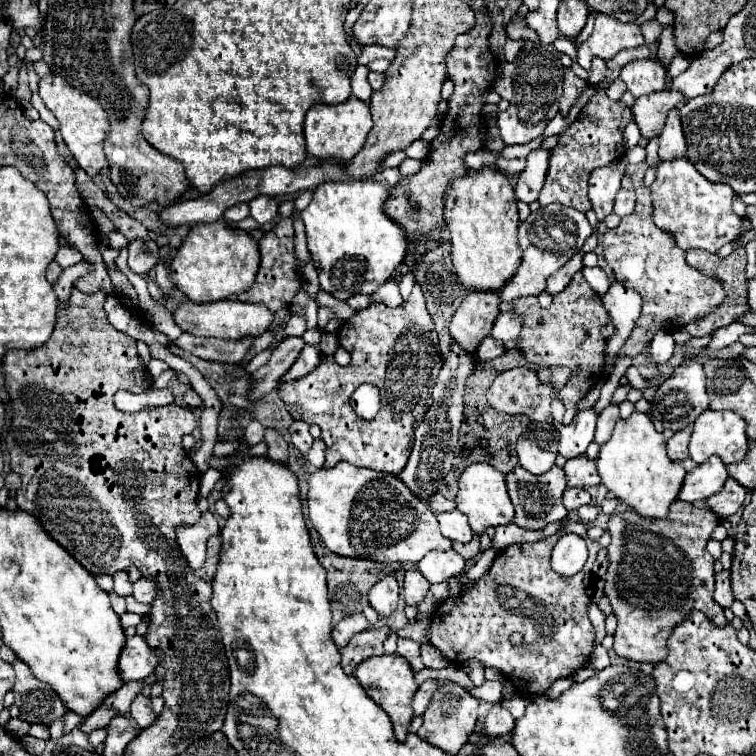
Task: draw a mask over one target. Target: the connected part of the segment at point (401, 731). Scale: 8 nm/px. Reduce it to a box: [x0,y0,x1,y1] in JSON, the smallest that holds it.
[354,654,418,742]

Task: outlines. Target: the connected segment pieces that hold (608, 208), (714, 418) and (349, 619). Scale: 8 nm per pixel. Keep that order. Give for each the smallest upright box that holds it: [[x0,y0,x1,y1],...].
[[588,162,624,220],[690,410,750,462],[332,614,368,648]]

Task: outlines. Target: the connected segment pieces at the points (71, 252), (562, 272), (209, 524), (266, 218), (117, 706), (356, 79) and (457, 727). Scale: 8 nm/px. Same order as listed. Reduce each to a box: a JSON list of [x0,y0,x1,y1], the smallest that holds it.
[[55,246,83,269],[546,250,584,294],[176,512,220,568],[248,198,278,226],[104,682,142,716],[352,64,372,102],[416,682,478,754]]

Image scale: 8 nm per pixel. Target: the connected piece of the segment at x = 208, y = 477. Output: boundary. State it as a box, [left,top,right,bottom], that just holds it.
[199,468,221,498]

